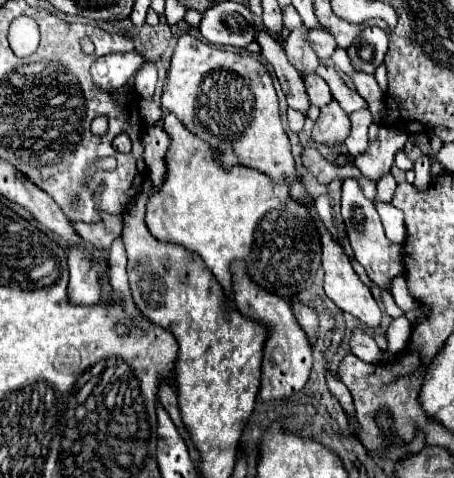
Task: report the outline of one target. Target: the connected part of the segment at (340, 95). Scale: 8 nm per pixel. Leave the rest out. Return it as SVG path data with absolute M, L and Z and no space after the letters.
M318 65L316 67L316 73L330 85L330 91L334 95L334 99L340 103L340 107L346 111L346 113L354 113L358 109L366 109L366 101L362 101L362 97L358 95L358 91L350 89L342 77L336 73L334 67L328 67L328 65Z

